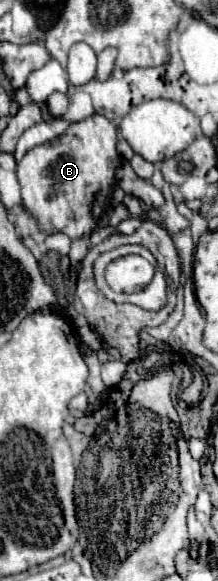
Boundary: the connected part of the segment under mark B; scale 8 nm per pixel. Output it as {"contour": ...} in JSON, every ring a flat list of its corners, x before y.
{"contour":[[91,114,81,122,73,122,67,132,57,142,47,142,43,146,33,148,23,156,17,164,17,178,21,184,21,204,23,208,37,220,39,230,43,234,67,234,71,240,91,234,101,218,101,212,107,208,113,186,115,186,115,172,121,166,123,158,119,156,117,148,117,128,109,118,103,114]]}

